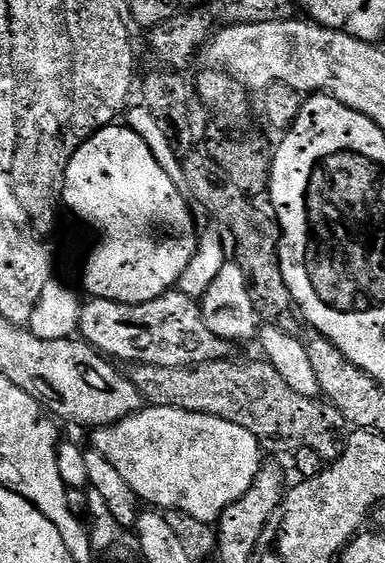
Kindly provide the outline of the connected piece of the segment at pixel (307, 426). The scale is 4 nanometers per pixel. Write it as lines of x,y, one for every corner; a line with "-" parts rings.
267,360
232,361
202,362
194,366
136,364
131,367
130,377
147,405
209,414
238,424
238,428
246,428
246,432
253,434
265,447
277,446
289,452
314,448
328,464
342,456
350,423
336,406
327,400
294,392

